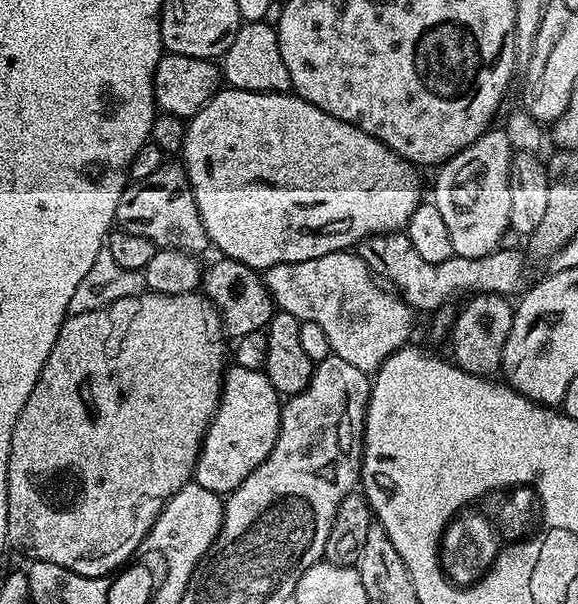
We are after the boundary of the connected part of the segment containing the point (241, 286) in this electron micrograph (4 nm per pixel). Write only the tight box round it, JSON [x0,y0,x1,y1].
[201,257,277,340]

